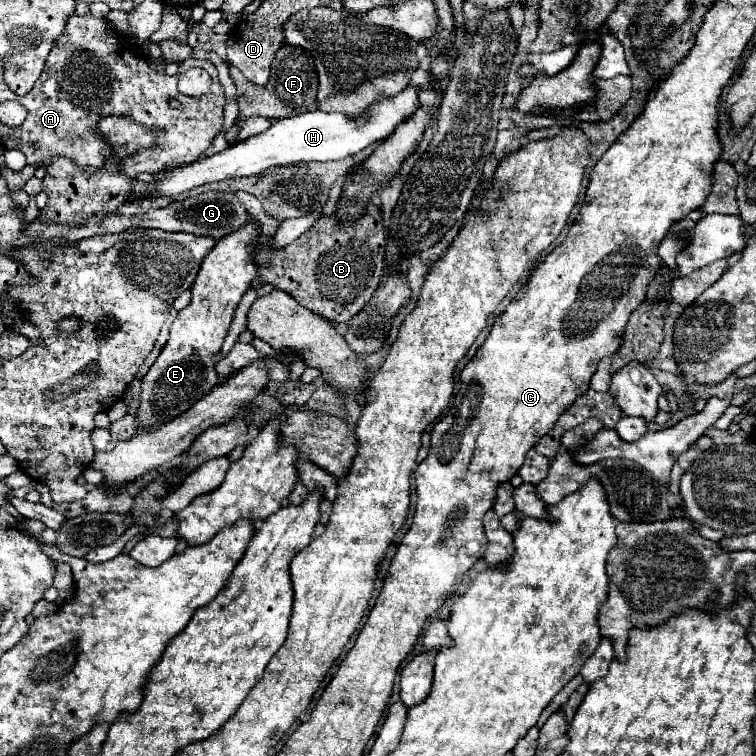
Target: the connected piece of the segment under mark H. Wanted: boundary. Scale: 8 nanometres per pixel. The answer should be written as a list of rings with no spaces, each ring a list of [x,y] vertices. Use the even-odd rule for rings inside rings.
[[[408,85],[404,91],[398,95],[390,97],[380,97],[376,105],[370,105],[366,115],[360,115],[358,119],[350,119],[348,115],[342,113],[324,113],[324,111],[312,111],[312,113],[302,113],[296,117],[280,119],[276,121],[268,131],[262,135],[250,137],[238,145],[232,145],[224,149],[222,153],[216,153],[212,157],[206,157],[202,161],[186,163],[180,167],[174,167],[172,171],[166,171],[158,181],[154,181],[154,189],[158,195],[176,195],[182,191],[190,191],[198,185],[204,183],[214,183],[214,181],[226,181],[234,177],[246,177],[246,175],[256,175],[262,169],[274,167],[274,165],[290,165],[290,163],[300,163],[300,161],[336,161],[350,157],[368,145],[384,141],[400,123],[404,123],[408,117],[416,113],[420,107],[418,103],[418,89]]]

